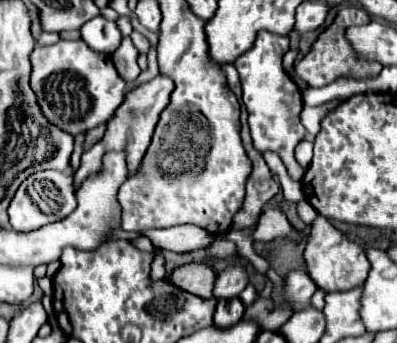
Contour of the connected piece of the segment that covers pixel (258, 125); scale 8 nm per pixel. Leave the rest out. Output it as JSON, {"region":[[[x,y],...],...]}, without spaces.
{"region":[[[259,31],[255,45],[239,55],[235,59],[235,69],[239,71],[241,85],[243,85],[243,103],[249,113],[249,127],[251,127],[251,137],[255,143],[255,149],[261,153],[265,151],[275,151],[287,165],[287,171],[291,179],[301,181],[305,169],[295,161],[295,147],[297,143],[305,137],[305,127],[301,125],[299,113],[303,109],[301,103],[301,91],[299,87],[291,81],[291,77],[283,71],[281,59],[289,51],[289,37],[269,33],[269,31]]]}

